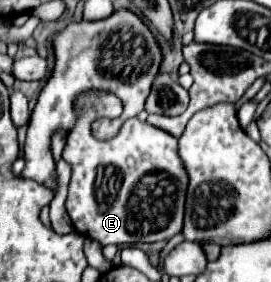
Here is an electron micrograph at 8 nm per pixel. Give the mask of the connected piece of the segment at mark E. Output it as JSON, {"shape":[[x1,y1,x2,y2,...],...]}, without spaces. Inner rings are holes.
{"shape":[[92,90,78,96,75,102,77,122,69,132,67,146,63,150,63,160,71,166,71,184,65,208,75,230,97,240,101,246,173,238,181,232,187,192,187,172,183,172,183,164,177,154,177,140,139,118,127,120,109,142,97,140,91,132,91,124,95,120,91,110,96,110,96,119,114,119,121,115,123,105,110,92,85,96,94,93],[145,176,149,176,149,182,143,182]]}

